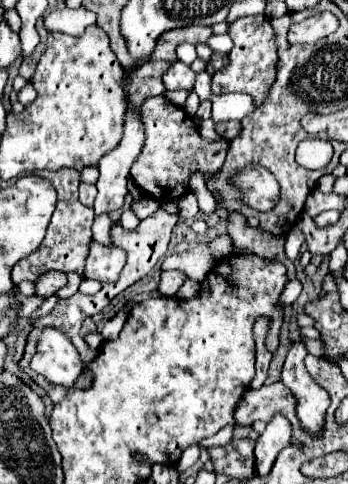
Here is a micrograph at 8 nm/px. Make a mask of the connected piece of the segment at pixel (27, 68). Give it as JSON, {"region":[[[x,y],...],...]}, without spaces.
{"region":[[[42,41],[38,47],[36,47],[36,51],[20,65],[20,75],[26,79],[26,81],[32,81],[32,73],[34,73],[34,69],[36,69],[36,65],[38,65],[38,59],[42,57],[42,53],[44,53],[44,49],[46,49],[46,43]]]}

